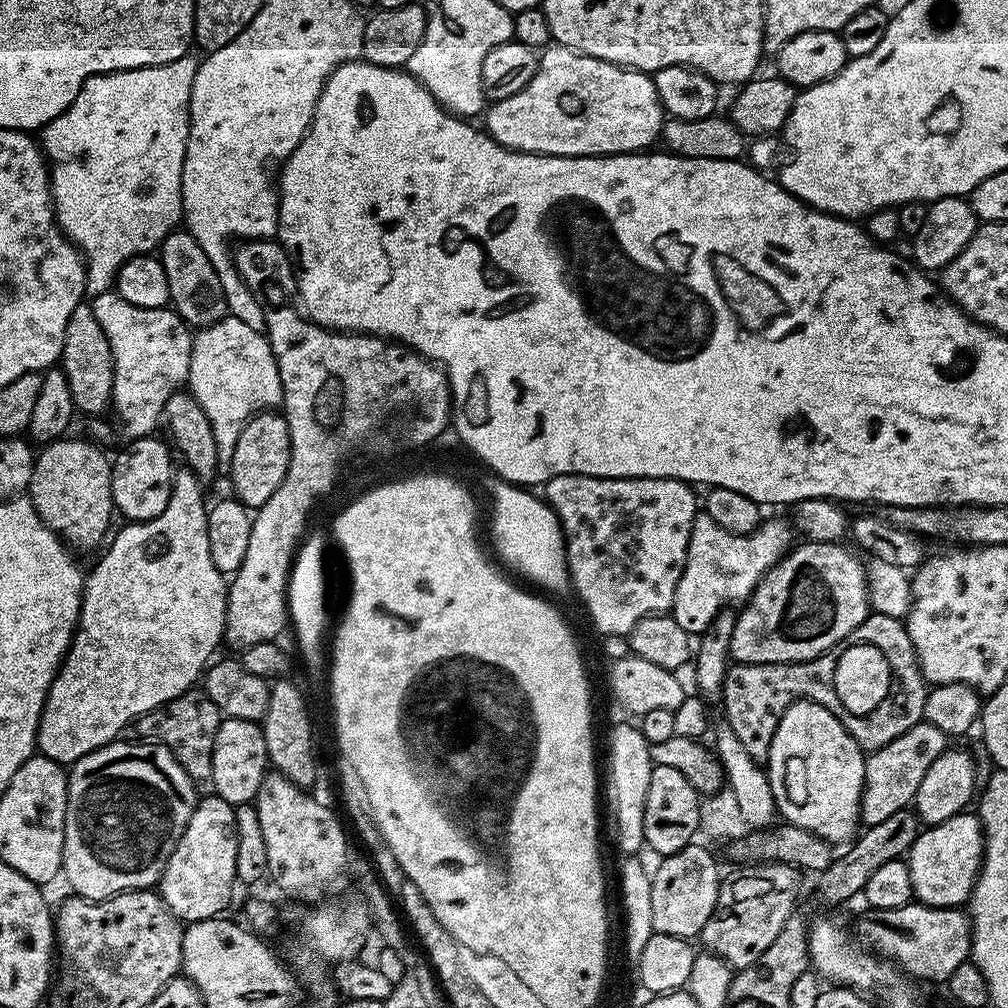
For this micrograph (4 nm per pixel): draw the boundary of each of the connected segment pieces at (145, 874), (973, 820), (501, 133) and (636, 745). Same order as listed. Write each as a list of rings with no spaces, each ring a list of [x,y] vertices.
[[[123,738],[117,739],[111,744],[102,746],[90,754],[86,754],[81,760],[71,765],[68,772],[68,801],[66,802],[66,822],[64,823],[64,863],[62,865],[63,879],[68,879],[71,891],[80,896],[83,900],[109,900],[112,896],[117,896],[119,892],[139,892],[141,890],[152,890],[157,887],[170,862],[170,854],[178,846],[186,826],[190,822],[190,814],[196,808],[196,785],[178,766],[174,754],[170,754],[168,748],[163,748],[161,744],[151,742],[129,742]]]
[[[975,811],[959,812],[946,822],[925,827],[906,853],[912,895],[917,901],[935,908],[967,905],[984,862],[984,831]]]
[[[559,46],[545,47],[539,53],[539,57],[540,65],[534,74],[534,78],[530,78],[530,82],[526,82],[526,86],[522,90],[518,90],[518,94],[510,94],[510,98],[502,98],[495,101],[487,109],[486,115],[483,117],[483,120],[485,119],[483,127],[488,135],[493,136],[499,144],[507,148],[513,148],[515,152],[536,152],[539,156],[623,156],[651,149],[655,145],[652,143],[655,140],[657,143],[661,139],[666,113],[660,104],[658,90],[654,86],[652,76],[649,73],[637,72],[634,68],[622,68],[619,64],[611,64],[605,60],[599,60],[593,56],[576,52],[572,48],[562,48]]]
[[[635,723],[620,724],[608,740],[608,776],[612,779],[612,816],[616,819],[616,844],[624,854],[636,854],[645,847],[644,819],[646,790],[653,770],[652,749]]]

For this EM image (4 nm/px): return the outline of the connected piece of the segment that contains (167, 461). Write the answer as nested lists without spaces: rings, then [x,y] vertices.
[[[155,435],[144,436],[125,443],[126,446],[112,460],[112,503],[128,522],[153,520],[166,510],[172,493],[174,475],[174,452],[167,443],[156,440]]]

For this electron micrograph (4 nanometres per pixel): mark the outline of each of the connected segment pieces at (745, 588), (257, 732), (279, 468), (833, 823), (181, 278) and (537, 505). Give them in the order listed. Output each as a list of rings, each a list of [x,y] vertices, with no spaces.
[[[698,514],[694,518],[690,530],[690,546],[686,550],[682,578],[678,578],[678,586],[674,590],[674,602],[670,609],[670,615],[674,618],[674,622],[678,622],[678,626],[682,626],[682,630],[686,630],[690,634],[703,634],[712,627],[716,616],[732,606],[728,604],[743,605],[752,595],[752,591],[756,589],[762,577],[783,556],[787,556],[793,547],[793,525],[787,519],[784,520],[765,519],[750,534],[739,536],[730,534],[730,530],[722,530],[722,526],[718,526],[718,522],[714,522],[714,518],[710,518],[706,514]]]
[[[233,716],[221,719],[218,726],[218,738],[214,738],[214,774],[212,781],[214,782],[215,795],[222,797],[225,802],[233,806],[252,804],[262,786],[264,777],[268,775],[269,771],[270,761],[266,750],[263,727],[257,721],[243,720]]]
[[[279,411],[259,412],[246,422],[242,434],[238,434],[238,446],[234,446],[232,463],[232,488],[235,499],[245,508],[255,510],[270,502],[270,494],[282,486],[286,470],[290,466],[290,430]]]
[[[798,700],[795,704],[790,705],[786,710],[786,714],[782,714],[782,718],[778,722],[778,730],[774,730],[774,738],[768,747],[768,762],[766,771],[768,781],[770,782],[770,790],[776,799],[777,813],[787,823],[793,824],[796,828],[802,830],[810,830],[814,834],[818,834],[818,838],[827,840],[833,846],[844,846],[849,843],[857,835],[858,829],[861,827],[860,803],[862,802],[862,794],[864,793],[864,762],[866,753],[864,749],[858,746],[858,742],[853,736],[845,730],[842,722],[834,714],[830,714],[830,710],[826,710],[820,704],[816,704],[813,700]]]
[[[188,231],[170,233],[159,246],[158,259],[162,270],[166,270],[171,307],[190,329],[209,328],[228,315],[226,290],[222,290],[222,282],[218,282],[218,274],[214,266],[210,266],[210,258],[206,258],[202,246],[198,246],[198,242]]]
[[[488,474],[482,482],[485,490],[492,494],[492,538],[499,556],[520,575],[542,586],[552,594],[562,594],[571,587],[568,559],[565,556],[564,531],[556,512],[541,497],[528,493],[527,489]]]

